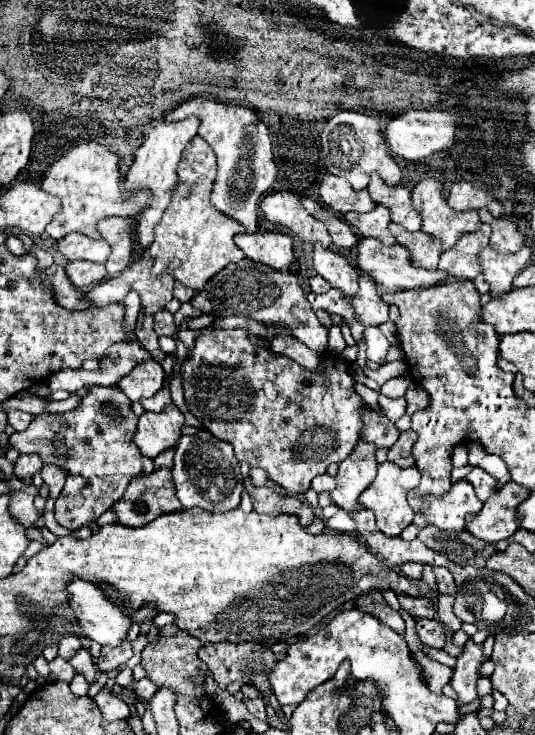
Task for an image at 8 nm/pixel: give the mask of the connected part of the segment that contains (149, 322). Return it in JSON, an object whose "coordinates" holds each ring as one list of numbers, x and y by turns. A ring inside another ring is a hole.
{"coordinates":[[141,310,141,312,139,312,139,318,137,318,135,334,137,334,139,342,153,354,153,360,163,362,165,352,161,352,161,350,159,350,159,344,157,344,157,334,155,334,155,330,153,330,153,316,149,316,149,314,145,314,145,312]]}

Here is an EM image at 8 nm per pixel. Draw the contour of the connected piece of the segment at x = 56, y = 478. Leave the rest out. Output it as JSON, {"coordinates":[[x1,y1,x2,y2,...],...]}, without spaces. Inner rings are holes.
{"coordinates":[[45,464,41,468,41,476,43,476,43,482,49,486,49,496,51,498,57,498,63,484,65,484,65,478,67,478,67,472,65,472,65,466,57,466,57,464]]}

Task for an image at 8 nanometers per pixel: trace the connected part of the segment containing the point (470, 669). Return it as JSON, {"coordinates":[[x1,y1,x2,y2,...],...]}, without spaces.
{"coordinates":[[471,638,465,642,461,656,457,656,457,666,453,670,451,686,459,694,457,706,469,704,477,698,479,666,483,664,483,644,475,644]]}

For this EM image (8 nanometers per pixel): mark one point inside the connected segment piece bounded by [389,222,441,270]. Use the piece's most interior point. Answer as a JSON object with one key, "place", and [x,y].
{"place":[425,251]}

